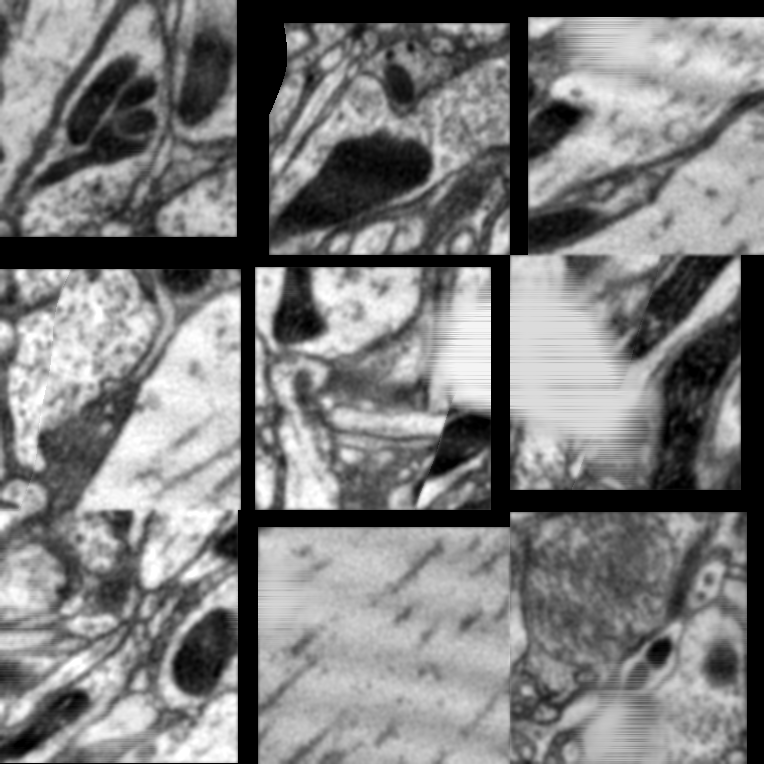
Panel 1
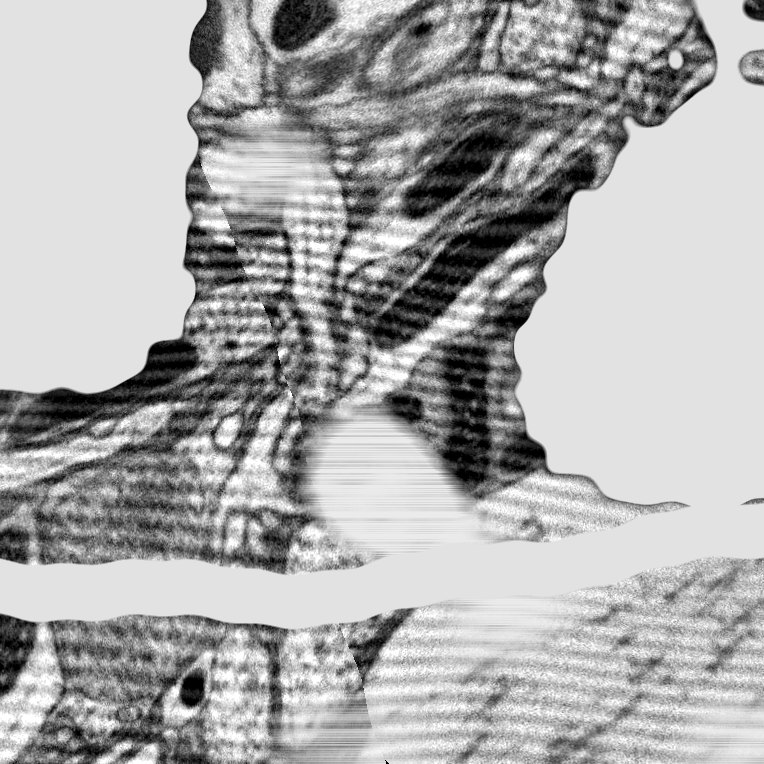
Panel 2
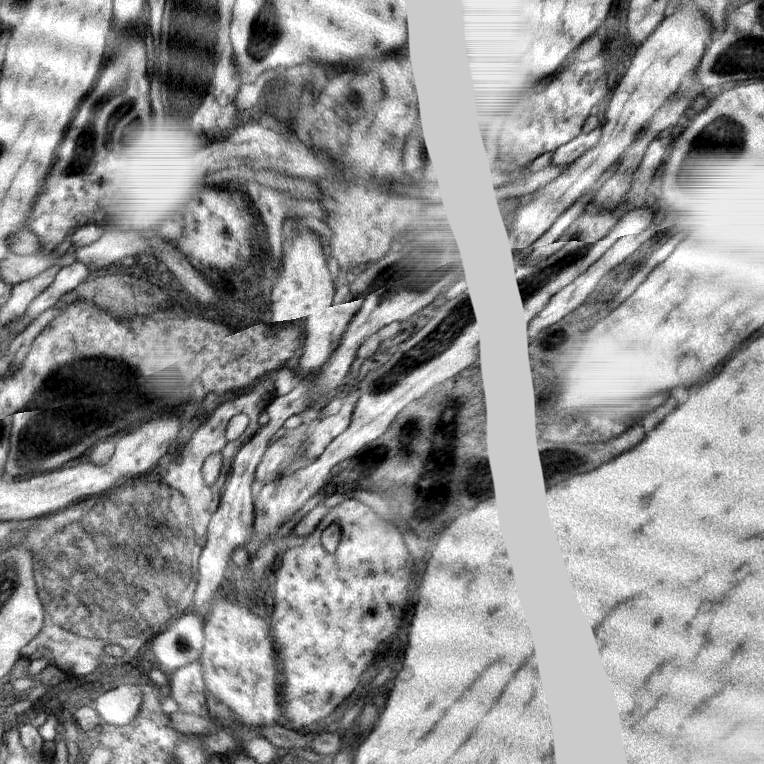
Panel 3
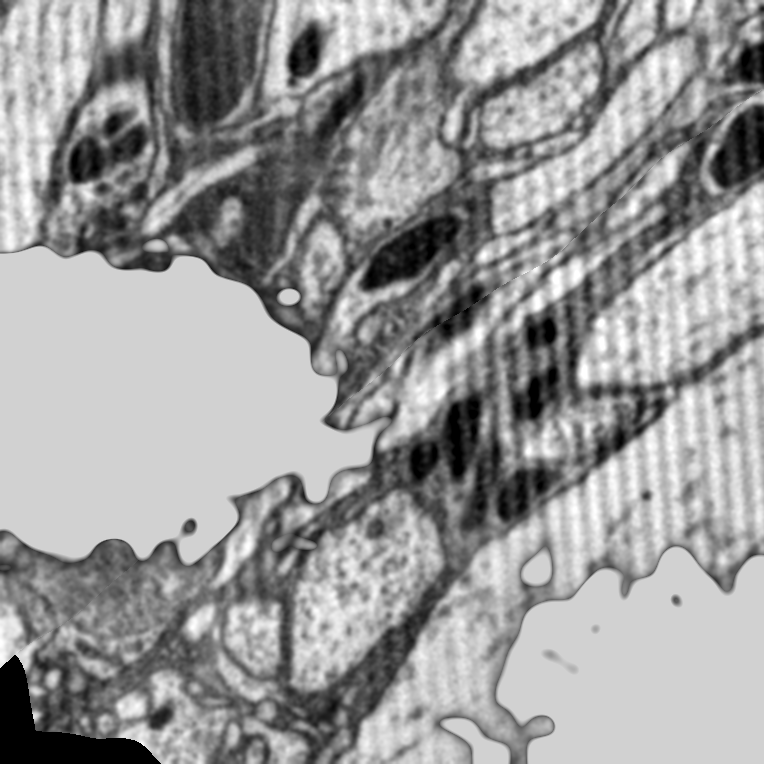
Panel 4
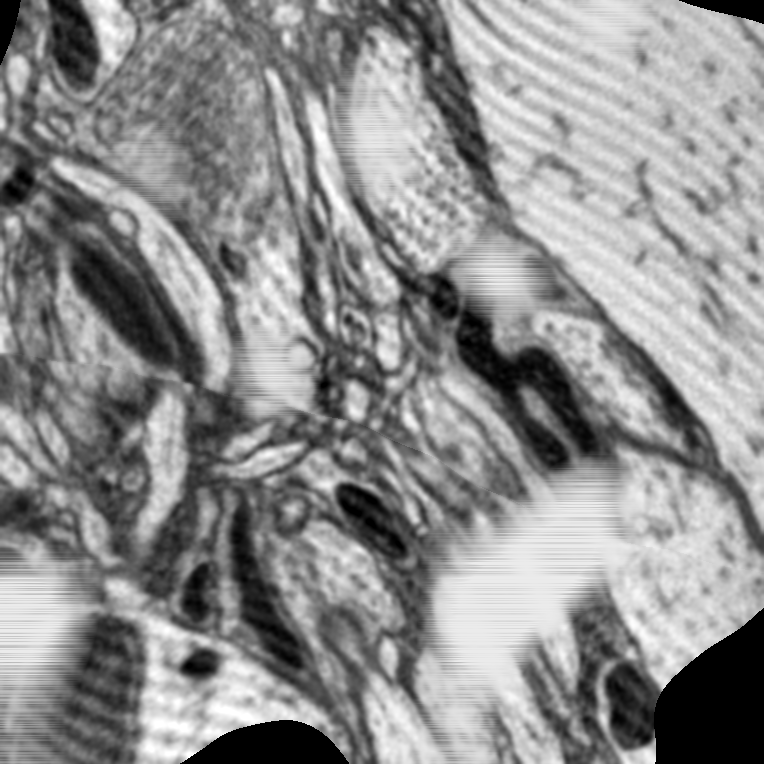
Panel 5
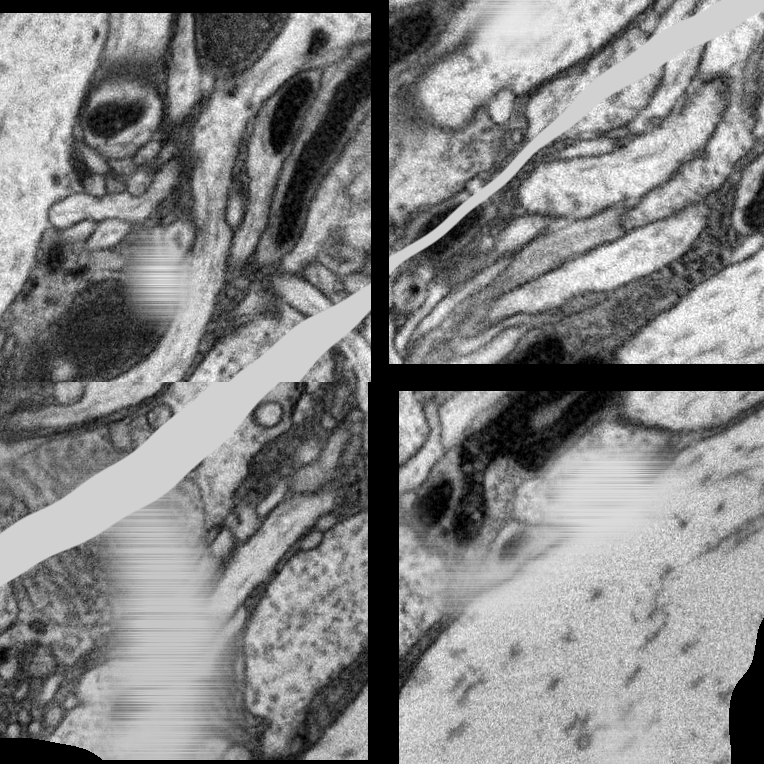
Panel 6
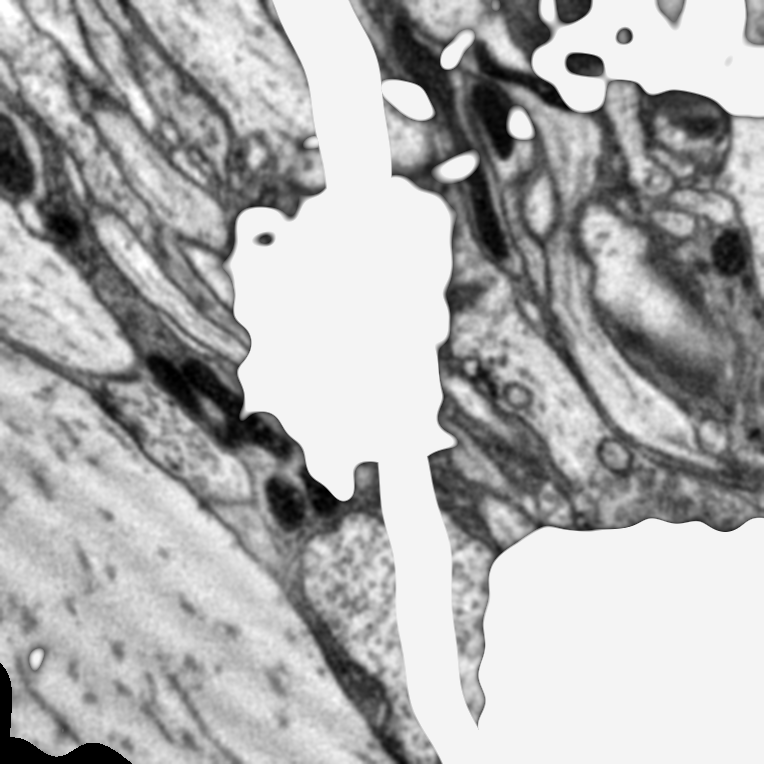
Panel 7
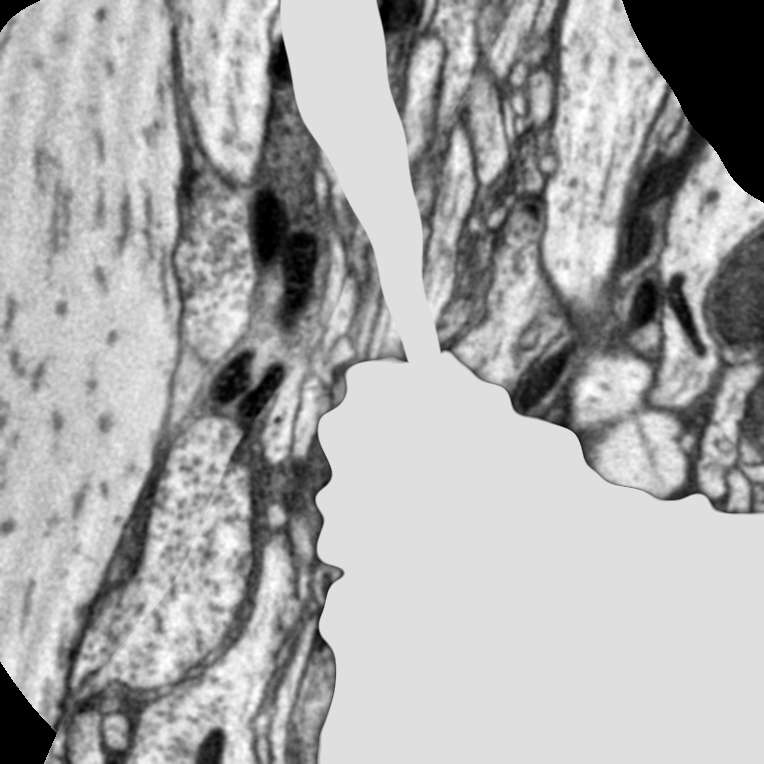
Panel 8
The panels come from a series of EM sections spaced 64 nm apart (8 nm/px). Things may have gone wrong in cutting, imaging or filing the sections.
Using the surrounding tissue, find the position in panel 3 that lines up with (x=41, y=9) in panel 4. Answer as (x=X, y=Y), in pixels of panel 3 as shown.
(x=59, y=5)

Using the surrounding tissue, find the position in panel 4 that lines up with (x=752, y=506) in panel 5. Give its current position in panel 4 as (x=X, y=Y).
(x=721, y=362)

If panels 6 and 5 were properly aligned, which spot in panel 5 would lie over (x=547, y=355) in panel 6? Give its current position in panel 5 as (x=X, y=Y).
(x=555, y=447)

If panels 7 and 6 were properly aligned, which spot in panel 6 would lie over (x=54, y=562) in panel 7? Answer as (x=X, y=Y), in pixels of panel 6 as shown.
(x=698, y=625)

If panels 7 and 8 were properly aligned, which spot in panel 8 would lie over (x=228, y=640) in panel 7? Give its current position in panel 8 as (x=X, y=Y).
(x=96, y=420)

